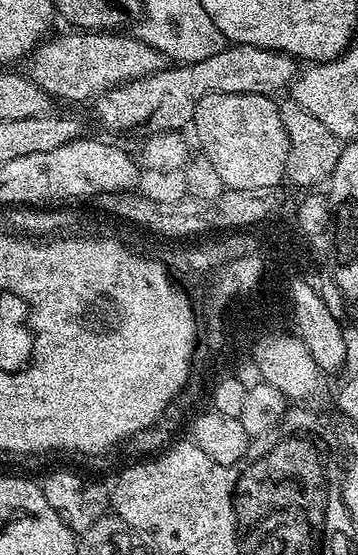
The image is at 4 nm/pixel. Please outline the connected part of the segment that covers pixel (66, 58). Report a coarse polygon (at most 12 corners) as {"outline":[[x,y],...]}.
{"outline":[[70,31],[31,52],[51,98],[97,98],[162,70],[137,36]]}

